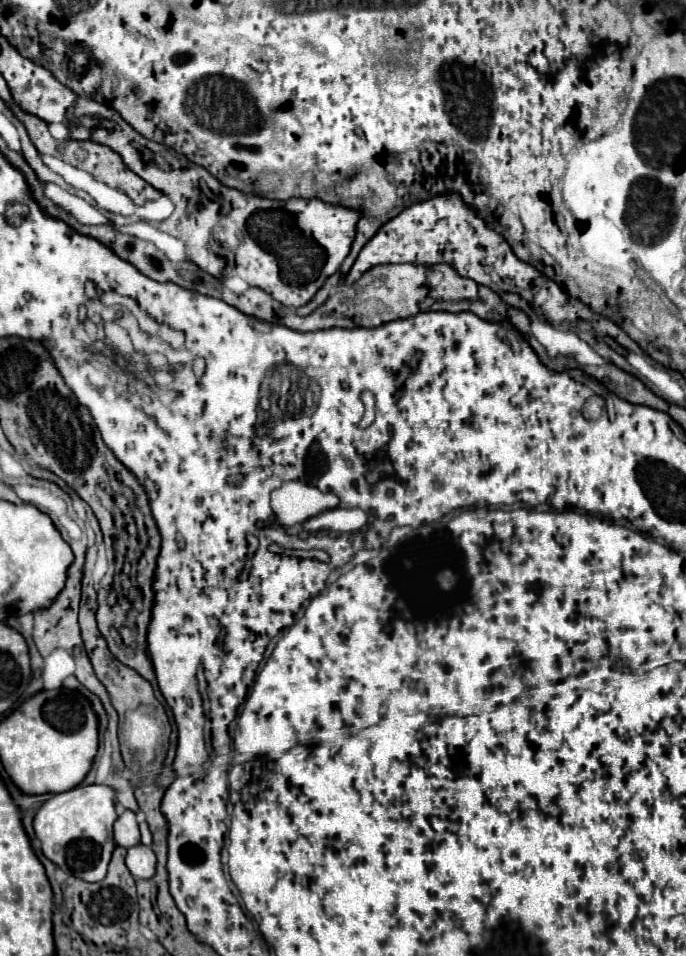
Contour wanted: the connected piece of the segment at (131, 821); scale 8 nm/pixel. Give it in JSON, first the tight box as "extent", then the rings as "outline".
{"extent":[114,811,140,849],"outline":[[[122,811],[122,815],[114,823],[114,839],[126,849],[140,845],[140,829],[134,811]]]}

